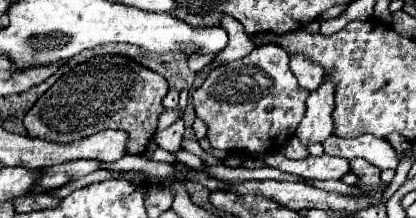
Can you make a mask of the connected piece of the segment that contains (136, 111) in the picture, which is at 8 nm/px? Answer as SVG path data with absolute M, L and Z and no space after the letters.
M101 56L93 58L77 68L71 68L67 74L63 74L39 100L37 104L25 114L25 128L31 138L41 138L49 142L73 142L79 138L93 136L101 130L123 130L129 136L129 148L131 154L143 154L147 150L147 144L151 136L157 130L157 118L165 110L161 100L165 98L169 86L161 74L155 74L137 62L125 58L125 56Z

